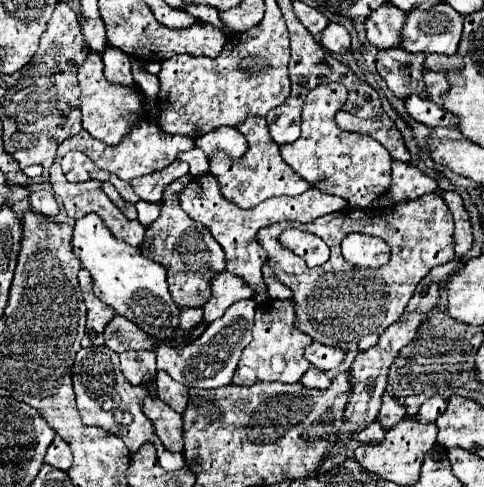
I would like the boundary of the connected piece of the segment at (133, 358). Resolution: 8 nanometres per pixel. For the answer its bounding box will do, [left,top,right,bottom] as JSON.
[120,351,156,385]

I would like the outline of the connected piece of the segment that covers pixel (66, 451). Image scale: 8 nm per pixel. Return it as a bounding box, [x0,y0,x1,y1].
[46,437,72,471]

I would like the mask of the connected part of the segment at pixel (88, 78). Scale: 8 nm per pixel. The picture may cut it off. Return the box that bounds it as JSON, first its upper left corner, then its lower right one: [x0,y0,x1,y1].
[78,53,146,145]

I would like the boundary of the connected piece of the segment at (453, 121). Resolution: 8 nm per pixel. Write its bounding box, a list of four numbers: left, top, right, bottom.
[404,95,458,127]

